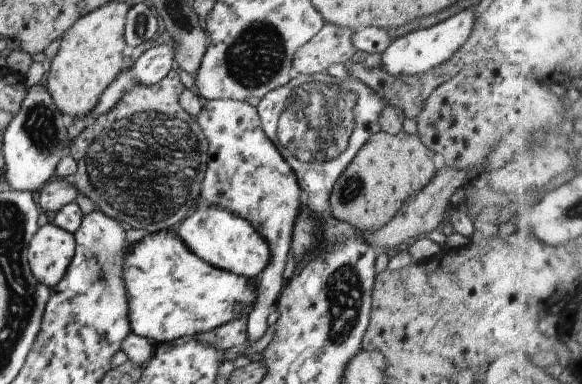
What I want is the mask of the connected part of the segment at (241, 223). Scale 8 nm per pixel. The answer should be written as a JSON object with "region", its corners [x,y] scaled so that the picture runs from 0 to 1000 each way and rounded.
{"region":[[[381,539],[335,542],[301,599],[316,638],[344,674],[409,721],[442,727],[467,680],[466,648],[443,599],[409,555]]]}

